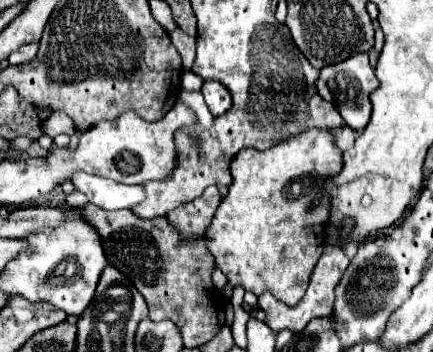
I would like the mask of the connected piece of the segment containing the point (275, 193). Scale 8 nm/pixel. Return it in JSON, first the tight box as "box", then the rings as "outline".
{"box":[205,128,343,306],"outline":[[[309,128],[303,132],[303,136],[293,136],[285,140],[283,144],[277,144],[265,152],[257,150],[241,150],[233,162],[231,162],[231,176],[233,184],[229,186],[227,196],[223,196],[207,232],[205,242],[207,250],[215,258],[215,266],[223,270],[227,276],[227,284],[231,288],[241,286],[255,296],[261,296],[263,292],[271,292],[277,300],[281,300],[287,306],[297,304],[299,298],[303,298],[311,270],[315,268],[315,262],[323,254],[325,248],[325,222],[329,216],[327,200],[323,200],[319,206],[311,206],[315,192],[323,186],[323,180],[327,176],[339,174],[343,168],[341,152],[337,150],[333,142],[333,134],[321,128]]]}

